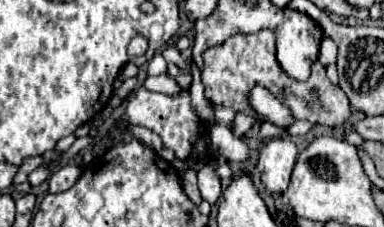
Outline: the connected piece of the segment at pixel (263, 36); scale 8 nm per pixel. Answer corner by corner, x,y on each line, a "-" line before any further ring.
260,30
256,34
232,34
224,44
210,46
202,54
204,66
202,66
202,84
204,84
204,96
212,106
228,106
234,112
244,112
252,116
256,122
254,126
262,124
262,118
254,112
254,108
248,102
250,90
254,86
268,88
278,100
284,102
292,110
292,116
298,120
308,120
312,126
342,126
348,122
352,114
352,106
348,102
348,96
342,92
342,88
334,86
326,76
326,66
322,62
312,64
312,74
306,82
294,80
286,76
286,72
280,68
280,62
276,60
276,46
274,46
274,34
272,30

